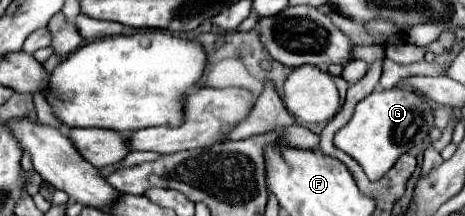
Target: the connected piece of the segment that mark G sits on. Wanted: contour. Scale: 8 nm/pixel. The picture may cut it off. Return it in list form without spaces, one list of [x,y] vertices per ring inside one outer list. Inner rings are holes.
[[[401,88],[375,90],[355,108],[353,118],[334,136],[334,145],[359,162],[369,180],[385,176],[397,158],[409,152],[413,146],[423,144],[429,130],[433,128],[433,114],[429,100],[421,94]]]

